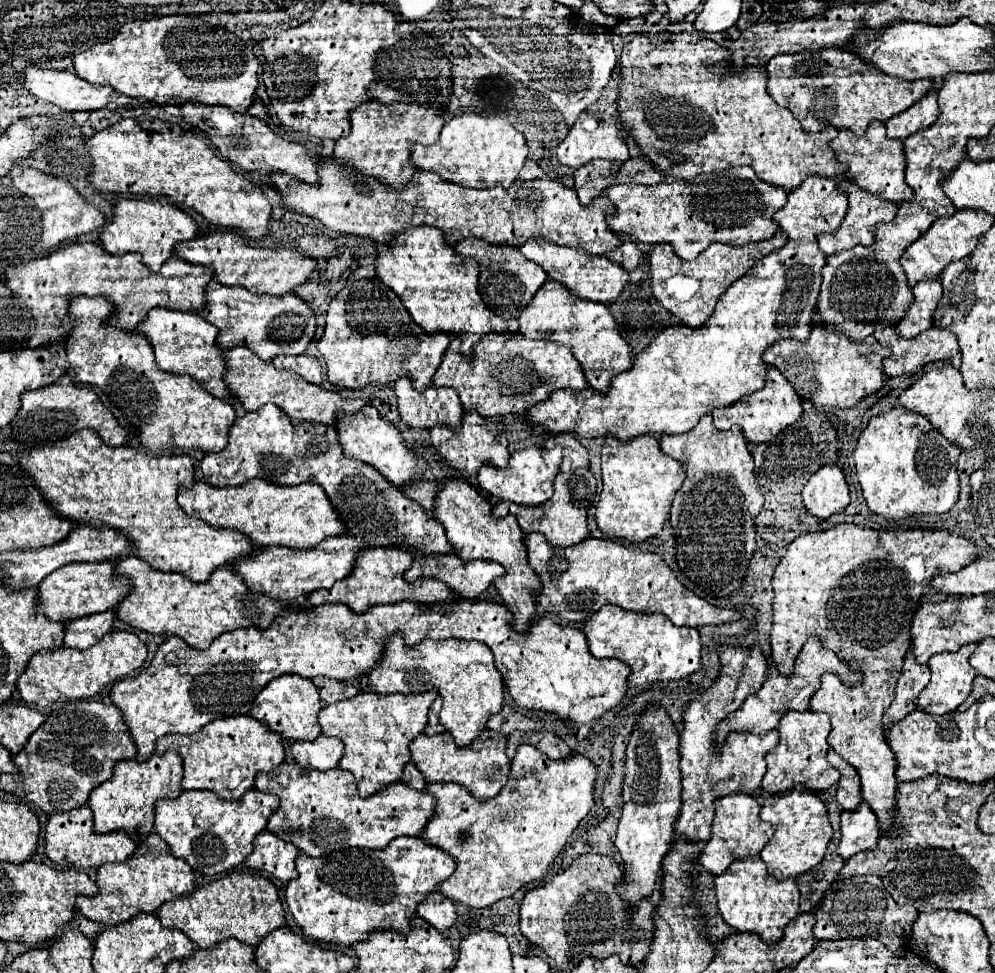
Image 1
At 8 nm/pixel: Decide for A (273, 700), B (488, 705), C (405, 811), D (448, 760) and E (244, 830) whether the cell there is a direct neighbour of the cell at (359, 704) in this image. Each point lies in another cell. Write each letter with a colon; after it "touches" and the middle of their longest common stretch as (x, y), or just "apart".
A: touches (317, 718)
B: touches (407, 693)
C: touches (356, 783)
D: touches (410, 743)
E: apart

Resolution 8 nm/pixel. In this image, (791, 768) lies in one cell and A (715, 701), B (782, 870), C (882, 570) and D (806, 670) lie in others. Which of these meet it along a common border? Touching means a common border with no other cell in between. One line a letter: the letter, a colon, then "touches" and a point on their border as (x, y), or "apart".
A: touches (765, 756)
B: touches (793, 787)
C: touches (829, 723)
D: touches (788, 711)

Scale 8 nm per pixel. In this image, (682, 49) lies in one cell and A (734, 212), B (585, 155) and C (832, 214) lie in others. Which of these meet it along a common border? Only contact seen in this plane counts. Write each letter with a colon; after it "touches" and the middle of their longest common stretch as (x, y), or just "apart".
A: touches (696, 175)
B: touches (620, 131)
C: touches (813, 174)

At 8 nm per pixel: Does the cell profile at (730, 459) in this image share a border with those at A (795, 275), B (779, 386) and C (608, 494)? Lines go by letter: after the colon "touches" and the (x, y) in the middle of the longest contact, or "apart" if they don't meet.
A: touches (685, 431)
B: touches (729, 428)
C: touches (683, 468)

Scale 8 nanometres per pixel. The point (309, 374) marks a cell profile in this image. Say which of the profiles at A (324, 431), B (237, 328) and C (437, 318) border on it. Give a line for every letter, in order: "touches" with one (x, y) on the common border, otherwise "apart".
A: apart
B: touches (287, 354)
C: apart

